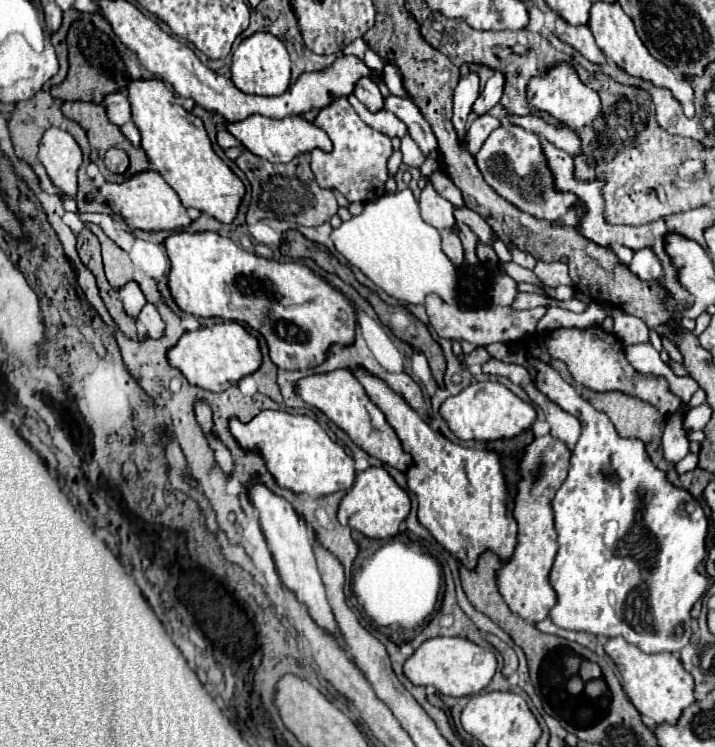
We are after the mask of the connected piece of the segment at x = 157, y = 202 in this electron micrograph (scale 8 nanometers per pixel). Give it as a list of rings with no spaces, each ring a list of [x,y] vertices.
[[[155,170],[137,174],[123,183],[105,182],[99,188],[99,192],[105,198],[105,202],[111,206],[111,210],[125,218],[131,230],[145,230],[145,232],[177,230],[177,228],[187,228],[193,222],[187,214],[187,208],[181,204],[177,192]]]

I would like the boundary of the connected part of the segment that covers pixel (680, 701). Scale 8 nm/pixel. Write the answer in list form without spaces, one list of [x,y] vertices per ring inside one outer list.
[[[611,638],[605,644],[605,652],[615,662],[617,670],[621,672],[623,690],[635,704],[635,708],[643,714],[653,718],[657,724],[677,724],[683,710],[695,702],[693,696],[693,676],[681,666],[679,658],[671,652],[663,654],[645,654],[637,646],[625,642],[623,638]]]

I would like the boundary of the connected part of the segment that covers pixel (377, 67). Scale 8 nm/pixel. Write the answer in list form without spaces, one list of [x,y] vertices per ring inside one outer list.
[[[368,49],[365,52],[363,61],[365,62],[365,64],[367,64],[367,66],[369,66],[369,68],[373,68],[373,70],[379,72],[379,74],[381,74],[381,72],[383,71],[384,68],[383,60],[371,49]]]

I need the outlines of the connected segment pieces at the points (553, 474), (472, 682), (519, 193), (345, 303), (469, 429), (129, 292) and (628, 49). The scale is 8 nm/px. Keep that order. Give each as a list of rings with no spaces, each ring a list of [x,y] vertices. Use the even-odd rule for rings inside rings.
[[[553,436],[535,438],[533,444],[527,446],[519,466],[523,480],[519,482],[519,492],[515,496],[515,510],[513,510],[513,516],[519,524],[517,548],[513,558],[507,564],[503,564],[501,570],[497,572],[497,586],[507,606],[523,620],[535,624],[545,620],[549,616],[549,610],[557,602],[557,594],[549,584],[549,572],[557,556],[557,532],[553,526],[551,500],[559,490],[559,486],[563,484],[563,480],[567,478],[569,458],[571,458],[569,448]]]
[[[431,638],[423,642],[415,654],[405,662],[405,676],[419,686],[433,686],[445,696],[471,696],[489,686],[495,670],[497,658],[491,650],[477,646],[465,638]]]
[[[503,124],[495,128],[481,146],[481,150],[475,154],[475,160],[477,166],[481,166],[485,182],[493,184],[493,190],[497,190],[499,196],[507,198],[513,206],[535,218],[561,222],[561,218],[575,204],[573,194],[561,194],[553,188],[553,176],[541,152],[539,136],[523,130],[521,126]]]
[[[175,232],[165,240],[165,248],[171,260],[169,288],[179,308],[201,318],[233,320],[261,332],[269,344],[271,360],[281,370],[307,370],[313,366],[321,366],[327,360],[327,352],[333,344],[349,346],[355,342],[357,310],[353,308],[351,300],[327,280],[315,276],[315,272],[305,264],[275,262],[255,256],[239,248],[233,240],[215,232]]]
[[[473,382],[457,396],[451,396],[441,406],[441,416],[447,420],[451,432],[459,440],[499,440],[499,438],[513,438],[523,430],[529,430],[531,424],[537,420],[535,408],[515,396],[507,386],[501,382]]]
[[[127,282],[127,284],[119,290],[119,294],[121,294],[121,300],[123,300],[125,312],[127,312],[129,316],[137,318],[139,312],[141,312],[141,308],[143,308],[145,302],[147,302],[145,296],[143,296],[143,292],[141,292],[141,288],[137,286],[137,282]]]
[[[595,2],[591,8],[591,20],[589,20],[589,30],[595,36],[597,46],[603,50],[603,54],[607,56],[609,62],[621,66],[627,74],[641,78],[641,80],[649,80],[653,86],[657,88],[667,88],[673,98],[677,98],[677,102],[683,108],[683,114],[687,118],[695,116],[695,104],[693,104],[693,86],[689,86],[687,78],[677,76],[669,66],[665,66],[663,62],[655,60],[649,50],[645,48],[645,44],[641,42],[641,38],[635,32],[635,26],[631,22],[631,18],[621,10],[619,2],[615,4],[607,4],[607,2]]]

